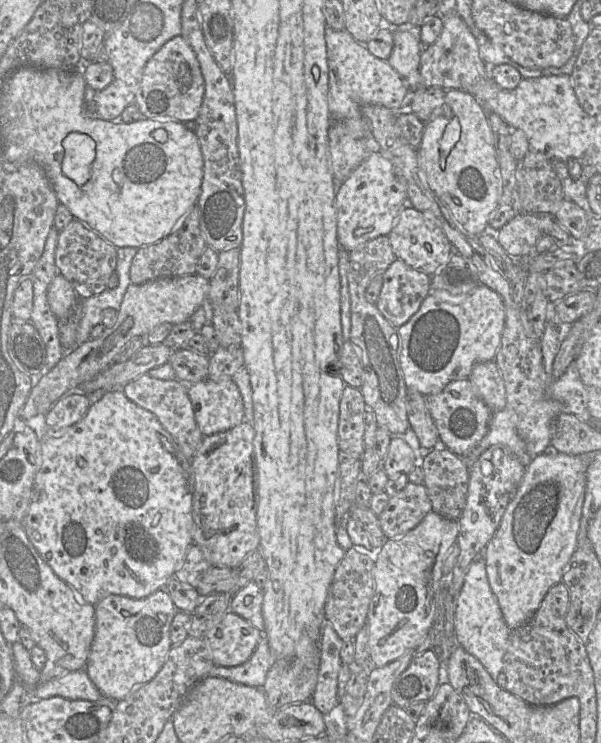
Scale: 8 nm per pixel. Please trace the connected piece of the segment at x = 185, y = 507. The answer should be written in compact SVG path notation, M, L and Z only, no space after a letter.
M112 389L107 390L98 401L90 404L87 413L79 422L63 428L53 428L47 425L39 438L41 464L34 477L30 506L21 524L41 558L61 580L93 606L109 595L142 599L163 588L167 580L174 577L189 546L193 544L192 477L190 458L181 453L157 418L151 412L130 401L121 389Z

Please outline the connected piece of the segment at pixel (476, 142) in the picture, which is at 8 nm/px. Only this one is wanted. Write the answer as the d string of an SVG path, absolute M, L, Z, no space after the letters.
M446 90L444 101L452 115L440 116L425 123L421 144L417 148L419 180L424 188L445 203L457 223L469 234L478 236L491 232L488 231L488 220L498 204L500 193L499 165L488 114L474 96L463 90Z

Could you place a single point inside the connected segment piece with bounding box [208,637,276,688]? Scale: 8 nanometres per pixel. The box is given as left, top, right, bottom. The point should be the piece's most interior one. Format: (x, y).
(253, 672)

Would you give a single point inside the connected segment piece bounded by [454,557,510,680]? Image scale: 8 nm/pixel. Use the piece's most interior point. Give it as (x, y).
(480, 629)

